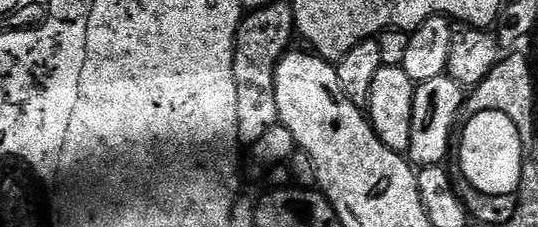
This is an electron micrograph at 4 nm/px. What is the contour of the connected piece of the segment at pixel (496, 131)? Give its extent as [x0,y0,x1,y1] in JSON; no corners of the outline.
[456,111,522,195]

